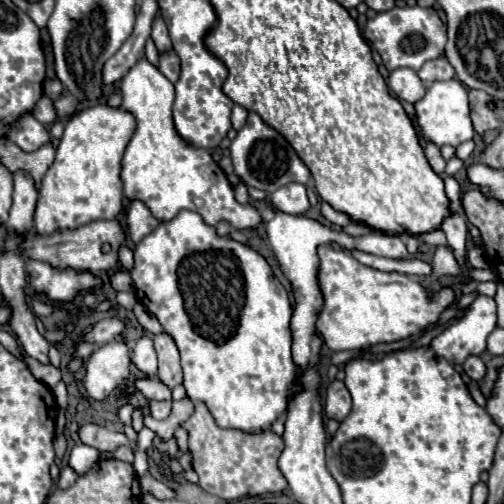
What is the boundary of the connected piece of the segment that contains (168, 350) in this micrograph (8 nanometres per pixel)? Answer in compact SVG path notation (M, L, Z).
M168 333L154 335L154 347L158 353L158 377L170 389L182 383L182 369L180 369L180 355L174 339Z

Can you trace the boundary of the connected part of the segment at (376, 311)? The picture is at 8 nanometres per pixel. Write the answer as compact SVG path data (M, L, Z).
M320 245L318 257L320 257L318 285L320 285L324 305L316 319L316 331L332 351L358 351L376 343L392 343L392 341L404 339L412 333L418 333L426 325L436 323L440 313L454 301L452 289L442 289L434 297L428 297L422 285L418 281L408 279L408 275L382 273L376 269L364 267L348 251L336 251L330 245Z

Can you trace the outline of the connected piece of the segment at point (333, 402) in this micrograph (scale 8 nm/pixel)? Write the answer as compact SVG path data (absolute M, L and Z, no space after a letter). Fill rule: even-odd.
M332 381L330 387L326 389L326 399L324 399L324 413L330 419L342 421L352 409L352 399L342 381Z

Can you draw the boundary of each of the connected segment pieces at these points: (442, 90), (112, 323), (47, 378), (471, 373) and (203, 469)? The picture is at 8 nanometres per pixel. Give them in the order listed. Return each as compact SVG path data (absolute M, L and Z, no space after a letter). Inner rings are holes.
M436 81L428 87L424 99L420 99L416 105L416 121L422 129L422 135L436 145L452 145L458 147L464 141L470 141L474 137L474 127L470 119L470 107L468 107L468 89L456 81Z
M106 317L94 325L94 329L86 335L86 339L96 345L104 345L104 343L110 343L112 339L120 337L124 333L124 329L126 329L126 323L122 319Z
M22 349L22 354L24 355L24 361L28 365L31 373L36 379L46 384L48 387L53 389L58 382L62 379L61 369L50 365L42 365L35 359L32 359L26 354Z
M470 355L470 357L464 361L462 367L464 367L464 371L468 373L468 377L470 377L472 381L482 379L482 377L484 377L484 371L486 371L484 361L482 361L480 357L476 357L476 355Z
M196 403L194 413L182 423L188 431L188 451L192 453L192 467L200 477L200 487L224 501L236 501L240 497L264 497L282 493L286 479L278 469L278 459L284 449L282 437L272 431L260 435L248 435L236 429L222 429L214 423L204 403Z

